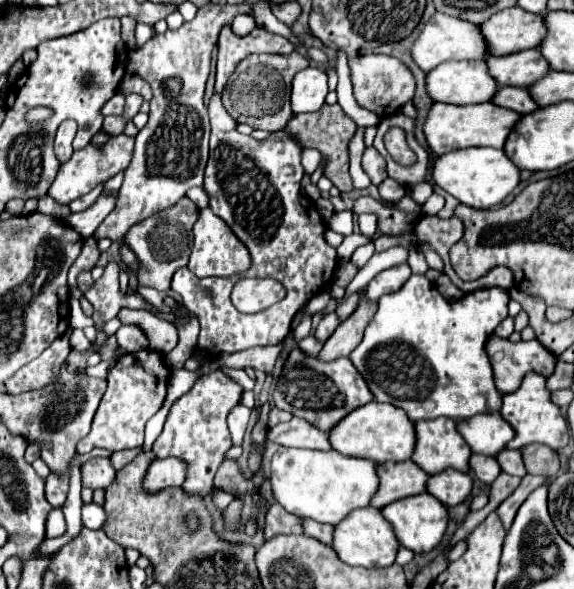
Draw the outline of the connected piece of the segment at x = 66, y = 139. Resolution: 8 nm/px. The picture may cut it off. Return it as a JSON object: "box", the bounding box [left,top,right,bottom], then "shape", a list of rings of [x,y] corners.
{"box":[55,121,77,161],"shape":[[[63,121],[59,125],[57,137],[55,137],[55,153],[59,157],[59,161],[67,161],[73,155],[73,137],[77,133],[77,123],[75,121]]]}

